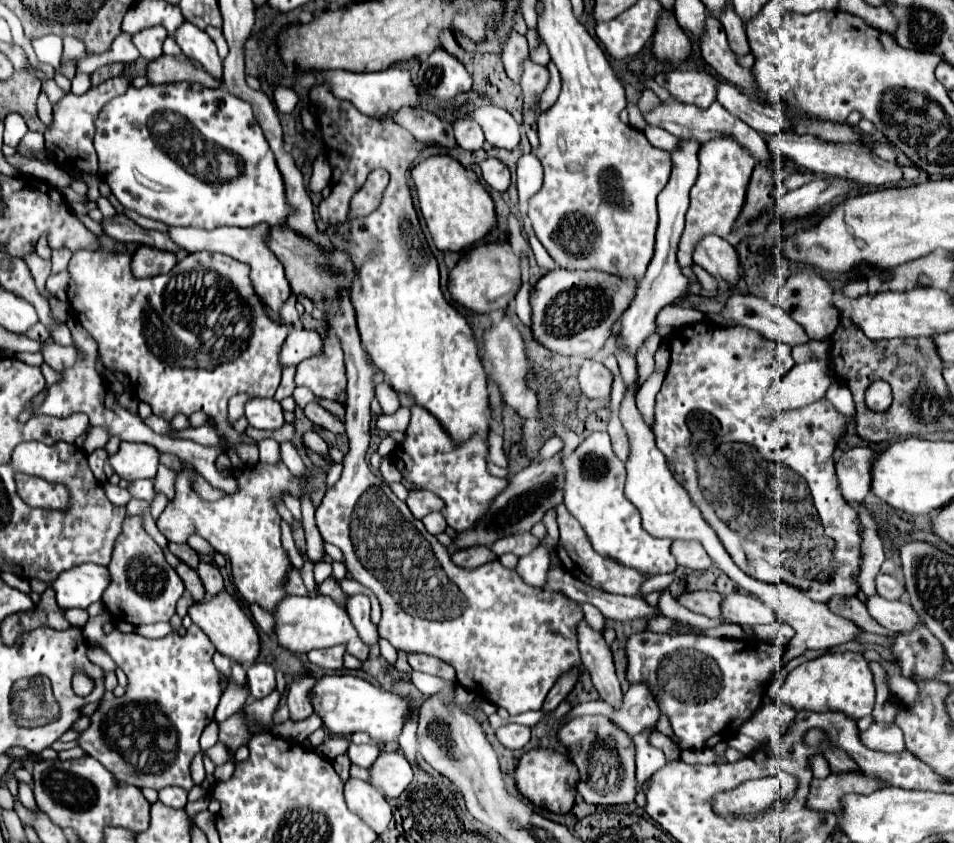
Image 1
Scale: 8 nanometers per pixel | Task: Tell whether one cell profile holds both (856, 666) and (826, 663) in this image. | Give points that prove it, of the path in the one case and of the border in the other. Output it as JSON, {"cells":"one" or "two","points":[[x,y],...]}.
{"cells":"one","points":[[841,672]]}

